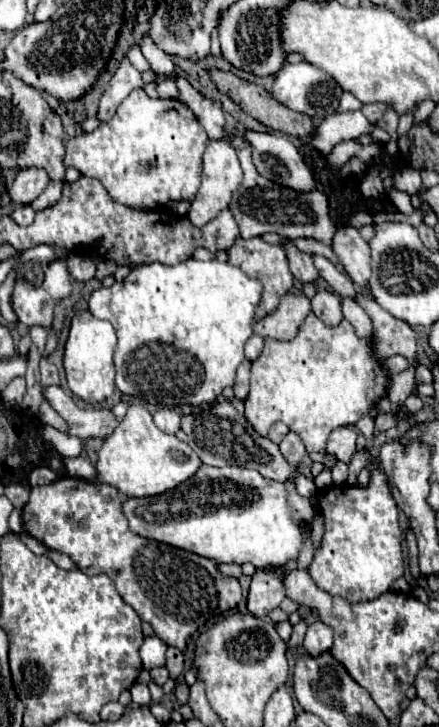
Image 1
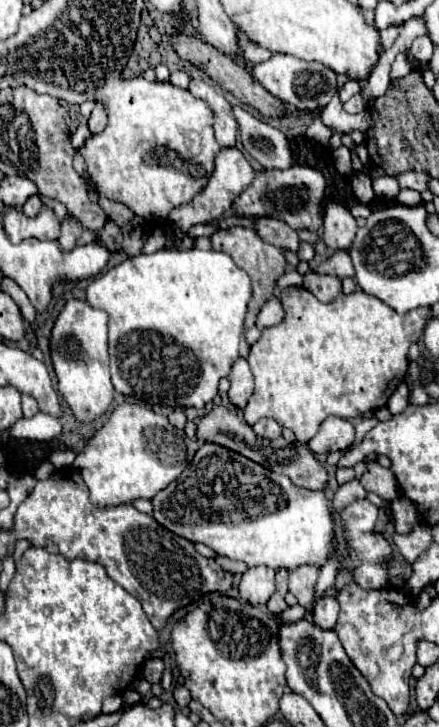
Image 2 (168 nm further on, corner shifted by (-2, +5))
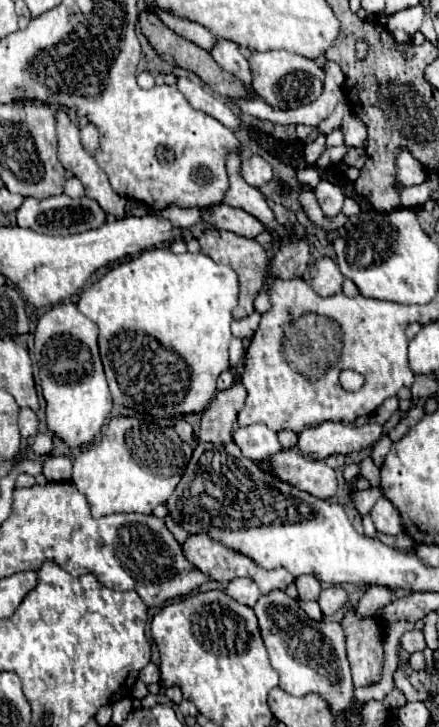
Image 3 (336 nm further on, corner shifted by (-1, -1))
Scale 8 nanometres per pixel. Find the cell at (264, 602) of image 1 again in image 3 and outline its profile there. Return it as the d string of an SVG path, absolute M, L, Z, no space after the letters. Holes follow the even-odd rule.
M235 578L229 582L227 586L227 594L231 598L235 598L239 604L245 604L245 606L255 606L255 602L259 600L261 592L259 592L259 586L251 580L251 578Z

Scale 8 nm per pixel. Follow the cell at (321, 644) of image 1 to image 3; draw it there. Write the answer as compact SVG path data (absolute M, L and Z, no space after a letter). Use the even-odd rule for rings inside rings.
M329 586L321 592L317 602L321 606L323 616L333 616L339 608L343 608L347 604L347 592L341 590L339 586Z

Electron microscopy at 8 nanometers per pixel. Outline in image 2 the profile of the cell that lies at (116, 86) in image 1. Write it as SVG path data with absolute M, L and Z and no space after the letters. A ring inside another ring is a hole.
M96 104L94 110L92 110L92 114L90 114L90 118L88 118L90 132L92 134L100 134L104 130L104 126L106 126L106 120L108 120L108 116L106 116L104 108L100 104Z

